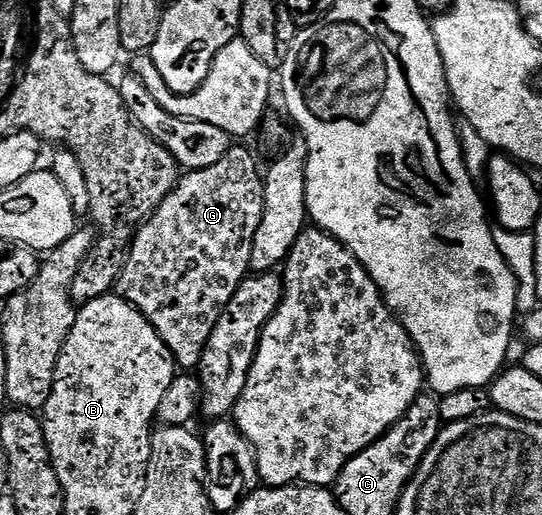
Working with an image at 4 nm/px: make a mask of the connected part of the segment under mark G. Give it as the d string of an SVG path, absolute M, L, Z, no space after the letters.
M234 144L227 151L227 155L223 155L223 159L219 159L219 163L211 163L211 167L188 170L178 180L176 187L171 191L171 195L167 195L167 199L163 199L161 206L146 221L141 222L139 228L134 232L129 252L125 254L125 265L121 268L121 274L115 286L116 296L123 298L125 301L130 301L148 319L151 327L155 327L159 339L163 339L163 343L171 351L174 362L180 368L182 365L185 368L182 370L185 371L196 370L197 364L201 362L203 347L207 345L207 339L211 337L211 331L215 329L215 323L219 323L219 315L225 310L227 303L231 303L235 291L250 272L251 243L255 239L255 231L259 231L259 223L263 219L263 191L265 190L265 183L262 170L260 168L257 170L257 161L253 158L252 151L244 149L241 145L244 144Z

